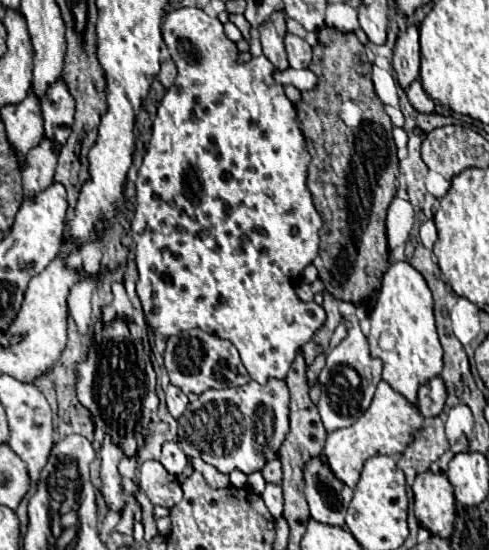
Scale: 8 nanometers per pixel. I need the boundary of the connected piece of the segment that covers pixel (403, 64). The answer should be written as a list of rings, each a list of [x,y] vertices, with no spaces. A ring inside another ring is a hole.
[[[408,26],[406,32],[400,32],[394,46],[392,66],[398,74],[402,88],[408,88],[420,70],[420,46],[418,46],[418,26]]]

